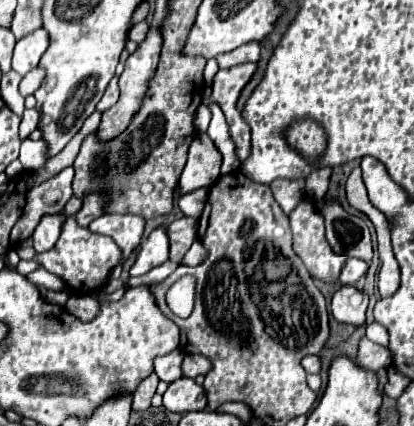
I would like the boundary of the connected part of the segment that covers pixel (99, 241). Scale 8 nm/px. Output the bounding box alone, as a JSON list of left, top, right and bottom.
[34,216,122,294]

